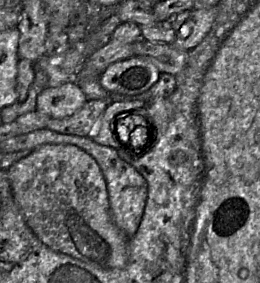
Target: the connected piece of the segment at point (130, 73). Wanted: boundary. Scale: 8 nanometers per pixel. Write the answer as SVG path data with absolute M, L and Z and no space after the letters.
M133 56L107 67L99 82L109 92L135 96L149 90L158 81L160 74L151 62Z

